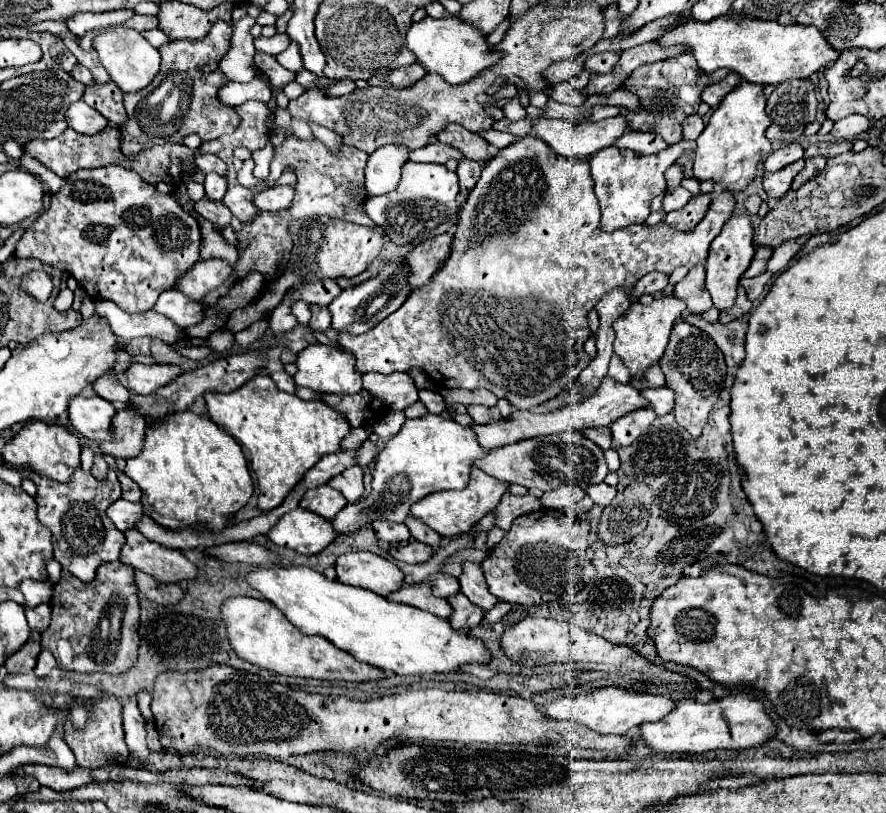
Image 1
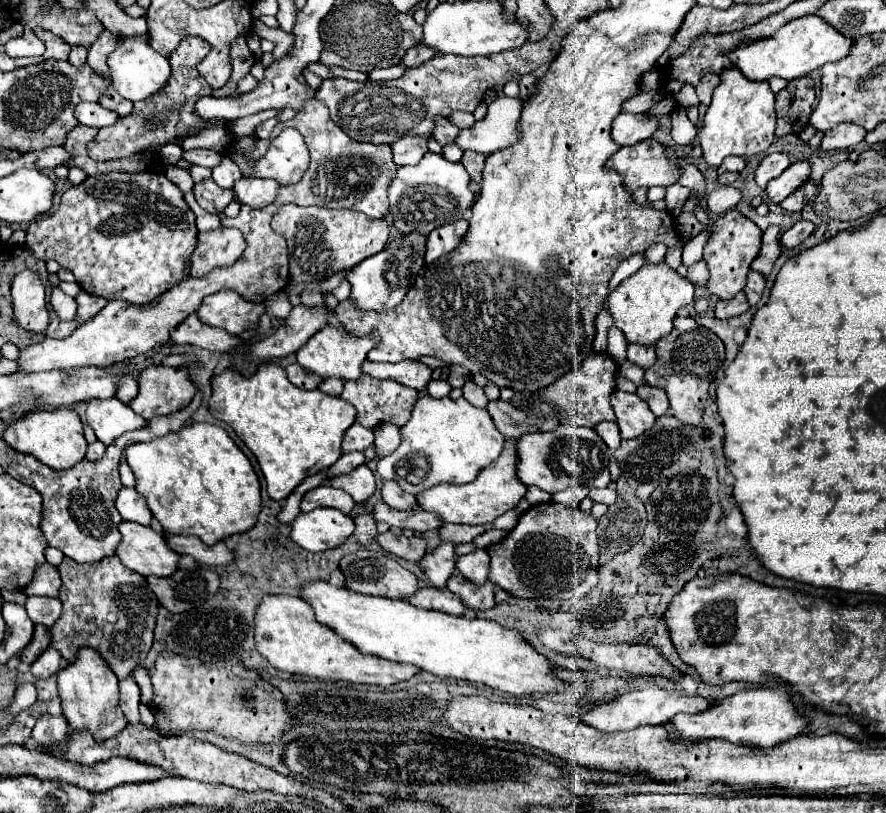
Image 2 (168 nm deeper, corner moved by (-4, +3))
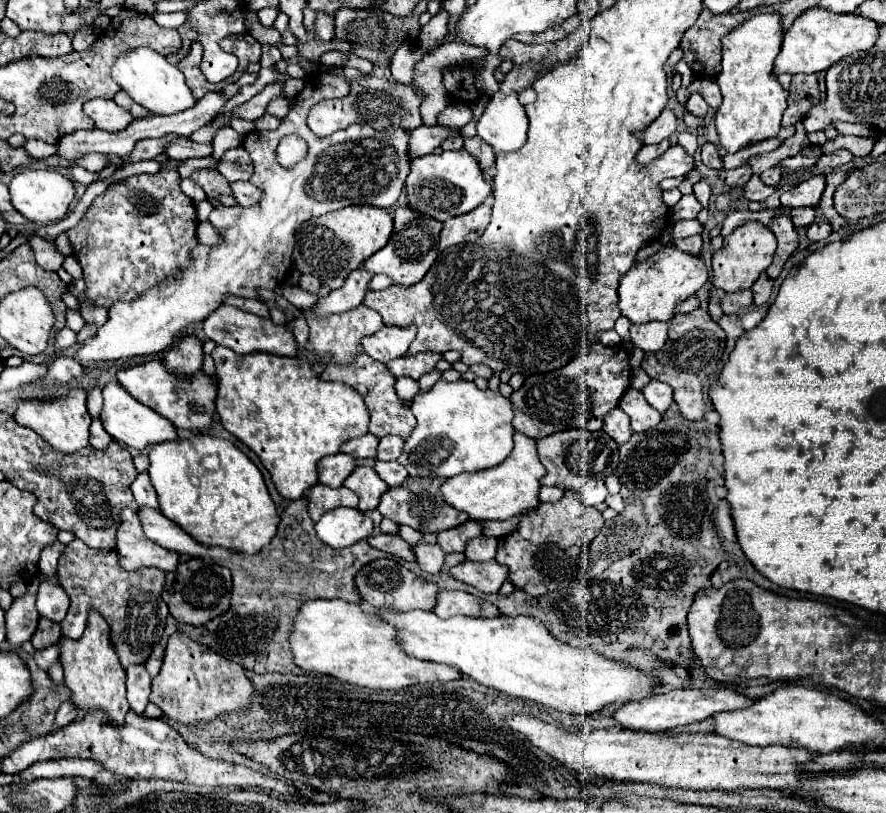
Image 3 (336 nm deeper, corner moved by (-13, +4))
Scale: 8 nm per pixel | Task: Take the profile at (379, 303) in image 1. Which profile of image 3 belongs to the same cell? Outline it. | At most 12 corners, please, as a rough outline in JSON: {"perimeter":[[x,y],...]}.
{"perimeter":[[395,210],[387,246],[363,262],[395,286],[417,284],[437,258],[441,222]]}

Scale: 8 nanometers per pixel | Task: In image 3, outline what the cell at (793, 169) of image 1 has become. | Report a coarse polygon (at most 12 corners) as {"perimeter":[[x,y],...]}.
{"perimeter":[[809,176],[781,194],[781,204],[817,206],[825,176]]}

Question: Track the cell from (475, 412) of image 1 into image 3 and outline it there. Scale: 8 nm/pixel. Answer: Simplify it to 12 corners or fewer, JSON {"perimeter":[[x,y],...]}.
{"perimeter":[[593,344],[509,400],[535,440],[601,430],[629,388],[629,352]]}

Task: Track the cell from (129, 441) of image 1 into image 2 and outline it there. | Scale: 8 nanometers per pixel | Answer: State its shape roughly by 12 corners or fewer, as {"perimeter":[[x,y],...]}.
{"perimeter":[[146,367],[130,409],[148,421],[186,407],[188,367]]}

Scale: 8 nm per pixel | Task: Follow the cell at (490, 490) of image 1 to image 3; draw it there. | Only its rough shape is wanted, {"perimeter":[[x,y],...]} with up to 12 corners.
{"perimeter":[[515,432],[503,464],[441,486],[445,504],[473,520],[537,508],[533,438]]}

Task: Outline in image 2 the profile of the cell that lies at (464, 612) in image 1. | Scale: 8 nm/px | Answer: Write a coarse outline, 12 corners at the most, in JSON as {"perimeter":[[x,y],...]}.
{"perimeter":[[454,573],[446,587],[468,609],[492,609],[496,585],[476,585]]}

